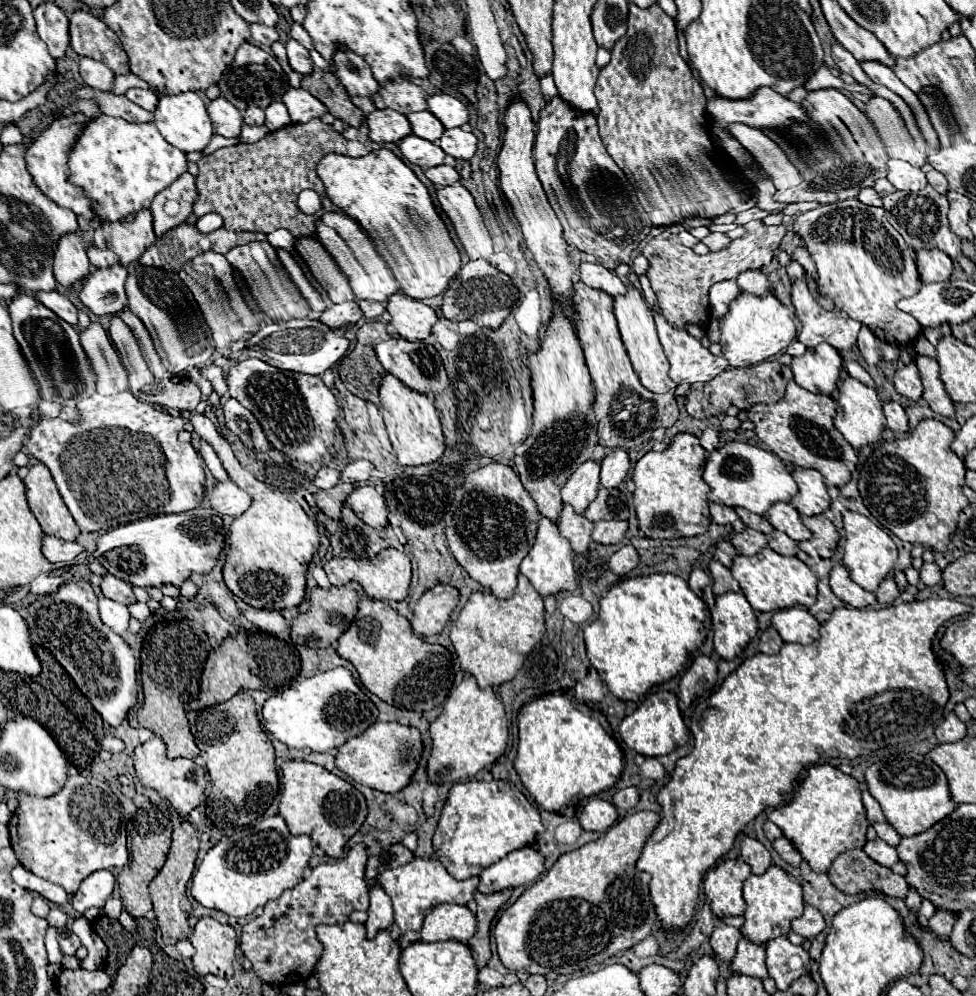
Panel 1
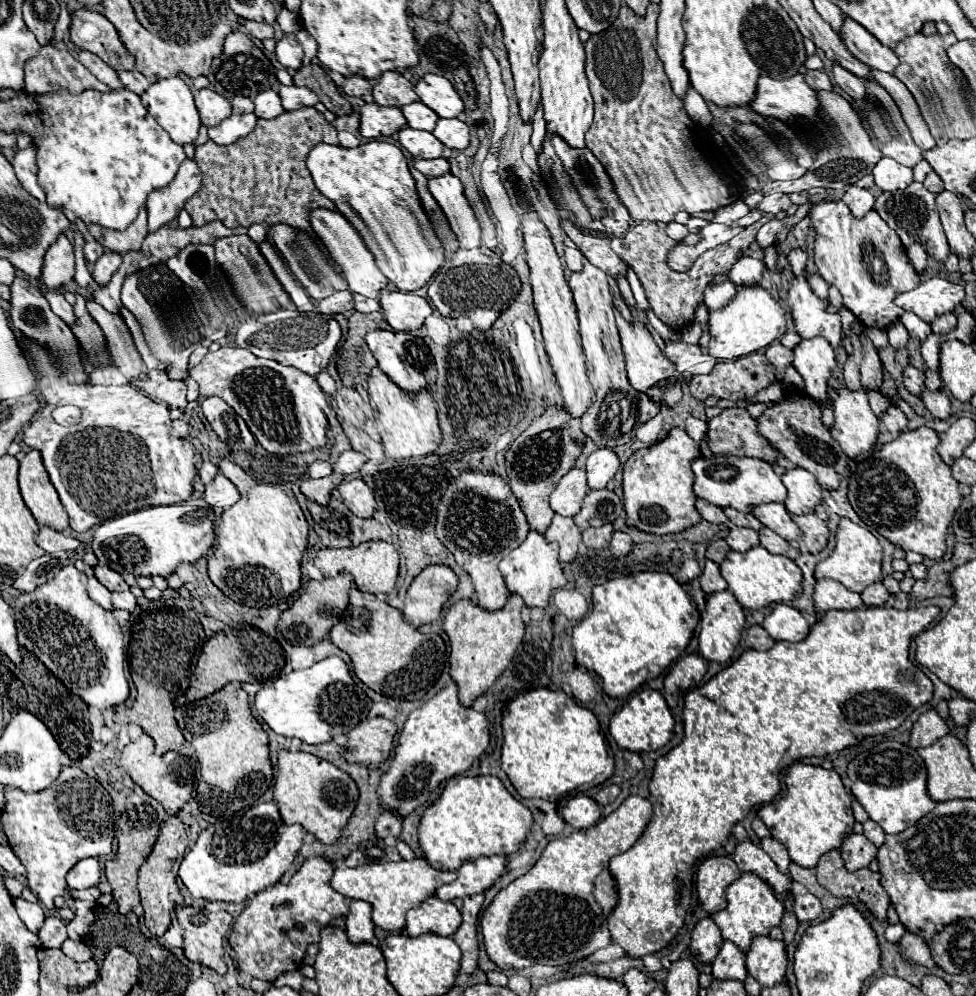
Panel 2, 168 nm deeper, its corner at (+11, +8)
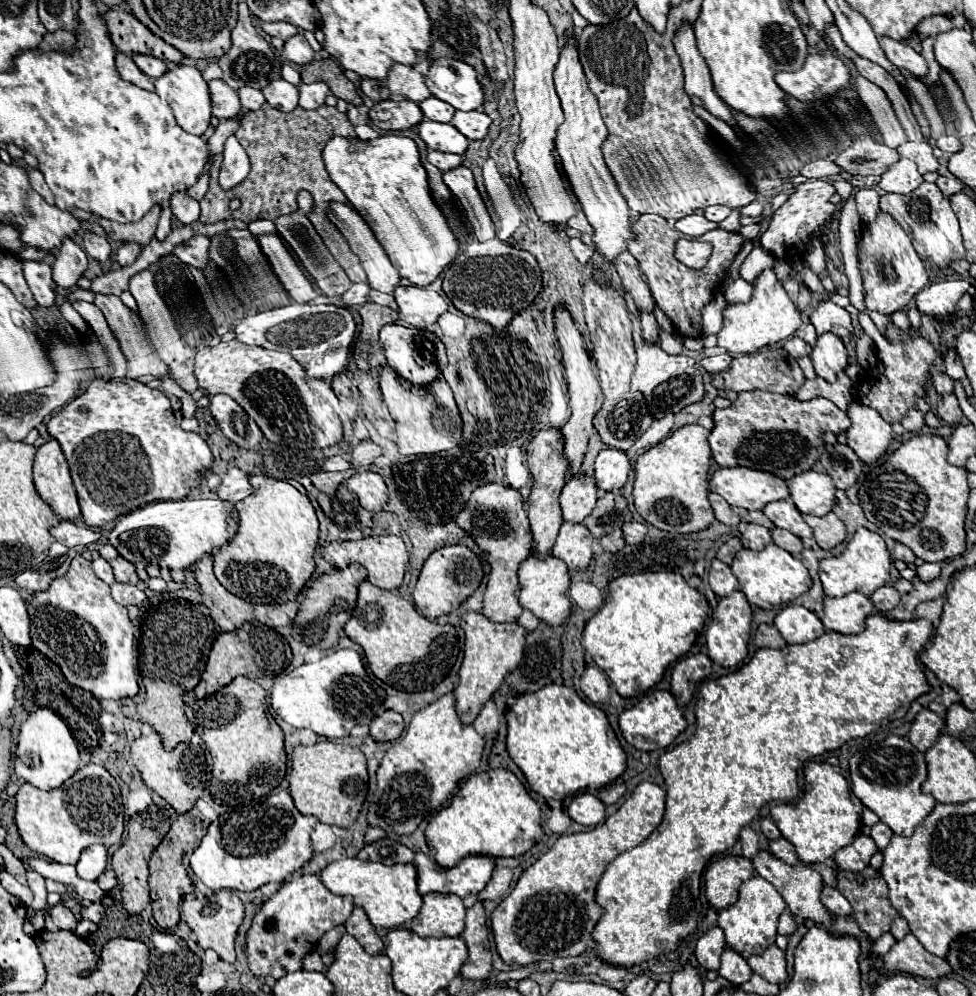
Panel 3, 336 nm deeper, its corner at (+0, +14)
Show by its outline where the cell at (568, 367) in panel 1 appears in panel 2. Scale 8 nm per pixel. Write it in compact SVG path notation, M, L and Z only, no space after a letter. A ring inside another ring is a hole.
M549 406L537 416L525 432L521 432L511 448L505 452L505 468L509 476L509 486L517 496L527 522L537 532L545 532L551 524L553 510L549 506L549 494L555 490L555 484L561 480L567 470L573 468L585 444L585 434L581 430L579 418L573 418L565 408Z

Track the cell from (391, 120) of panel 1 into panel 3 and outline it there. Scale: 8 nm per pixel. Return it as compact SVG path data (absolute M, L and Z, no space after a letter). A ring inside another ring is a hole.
M382 100L372 106L370 120L382 130L410 130L424 120L424 114L416 102Z

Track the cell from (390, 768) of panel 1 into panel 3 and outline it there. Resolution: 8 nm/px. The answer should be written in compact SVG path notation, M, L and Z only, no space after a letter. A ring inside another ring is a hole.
M386 710L382 716L378 716L370 722L370 736L378 742L396 740L396 738L400 738L402 730L404 730L404 720L394 710Z

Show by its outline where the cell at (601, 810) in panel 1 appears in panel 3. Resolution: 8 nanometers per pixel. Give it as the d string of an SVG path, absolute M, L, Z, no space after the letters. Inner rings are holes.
M588 792L574 796L574 800L568 806L568 814L574 822L582 826L596 826L606 818L604 804L594 794L588 794Z

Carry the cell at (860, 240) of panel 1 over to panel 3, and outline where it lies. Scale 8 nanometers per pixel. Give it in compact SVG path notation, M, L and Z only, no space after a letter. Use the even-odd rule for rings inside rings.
M878 214L876 222L866 226L858 244L860 272L864 280L866 308L880 314L894 314L910 304L910 300L928 284L924 262L918 258L908 234L888 214Z

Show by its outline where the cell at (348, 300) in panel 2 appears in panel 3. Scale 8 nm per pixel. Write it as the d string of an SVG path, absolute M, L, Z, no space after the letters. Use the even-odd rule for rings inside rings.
M366 282L360 284L352 284L350 290L346 290L342 294L342 302L346 306L362 306L366 302L370 302L370 286Z

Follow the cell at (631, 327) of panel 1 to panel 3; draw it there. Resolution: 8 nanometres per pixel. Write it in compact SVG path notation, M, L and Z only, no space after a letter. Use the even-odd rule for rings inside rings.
M638 344L636 346L638 364L632 376L632 392L642 392L648 404L648 412L654 420L664 418L666 414L678 414L684 406L700 402L704 396L702 374L696 368L696 360L688 356L670 356L656 344Z

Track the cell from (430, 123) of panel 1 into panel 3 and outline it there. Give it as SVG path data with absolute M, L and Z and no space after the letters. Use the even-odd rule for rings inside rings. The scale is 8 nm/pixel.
M434 96L422 100L418 106L422 108L424 116L428 120L434 120L434 122L450 122L452 116L454 116L454 112L456 112L448 102L442 102L442 100L434 98Z

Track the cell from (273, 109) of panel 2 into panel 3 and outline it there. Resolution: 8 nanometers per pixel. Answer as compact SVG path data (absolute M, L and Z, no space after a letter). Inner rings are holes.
M284 78L272 80L264 90L264 98L270 106L282 112L292 112L298 106L298 86L286 82Z

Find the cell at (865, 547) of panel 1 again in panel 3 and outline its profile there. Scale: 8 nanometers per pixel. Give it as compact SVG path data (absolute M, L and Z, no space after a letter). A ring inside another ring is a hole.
M858 528L856 534L850 538L846 550L840 556L834 558L824 558L820 560L818 576L822 580L824 594L830 598L840 598L848 592L860 592L864 596L872 596L874 590L886 586L890 582L890 567L892 558L886 542L876 534L866 528Z

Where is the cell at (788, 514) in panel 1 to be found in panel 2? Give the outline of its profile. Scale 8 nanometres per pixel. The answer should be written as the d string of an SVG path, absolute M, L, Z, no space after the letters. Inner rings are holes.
M767 502L767 504L759 504L751 510L751 514L767 528L775 530L779 536L783 536L785 540L797 540L801 536L799 526L793 522L791 514L787 512L785 504L779 502Z

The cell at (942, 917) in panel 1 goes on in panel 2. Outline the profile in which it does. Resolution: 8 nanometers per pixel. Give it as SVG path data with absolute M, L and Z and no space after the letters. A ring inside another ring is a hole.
M905 932L903 938L899 940L899 946L901 946L905 958L909 958L909 962L921 964L921 966L927 966L927 968L935 966L935 960L931 958L929 946L923 940L923 936L919 936L915 932Z

